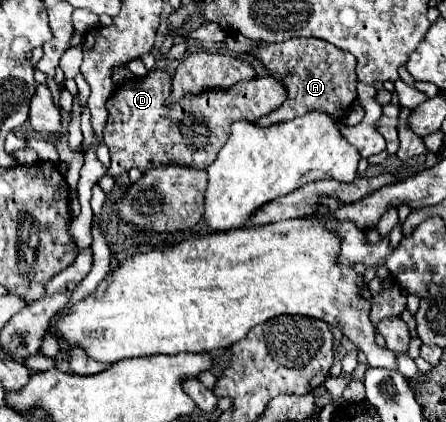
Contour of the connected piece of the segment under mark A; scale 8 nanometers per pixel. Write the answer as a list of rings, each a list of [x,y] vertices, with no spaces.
[[[295,39],[285,43],[271,43],[261,49],[253,51],[255,57],[259,57],[271,75],[279,77],[287,87],[287,101],[273,113],[259,119],[259,125],[271,125],[287,119],[295,119],[301,113],[307,113],[311,109],[319,109],[325,113],[335,115],[337,119],[345,119],[349,113],[351,103],[357,97],[355,85],[355,57],[347,51],[341,51],[339,47],[319,41],[319,39]]]

